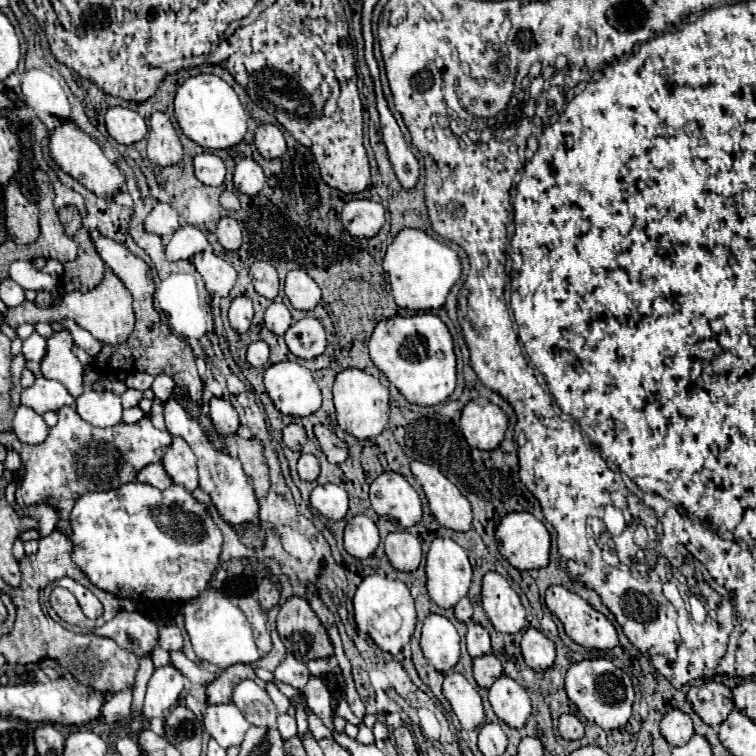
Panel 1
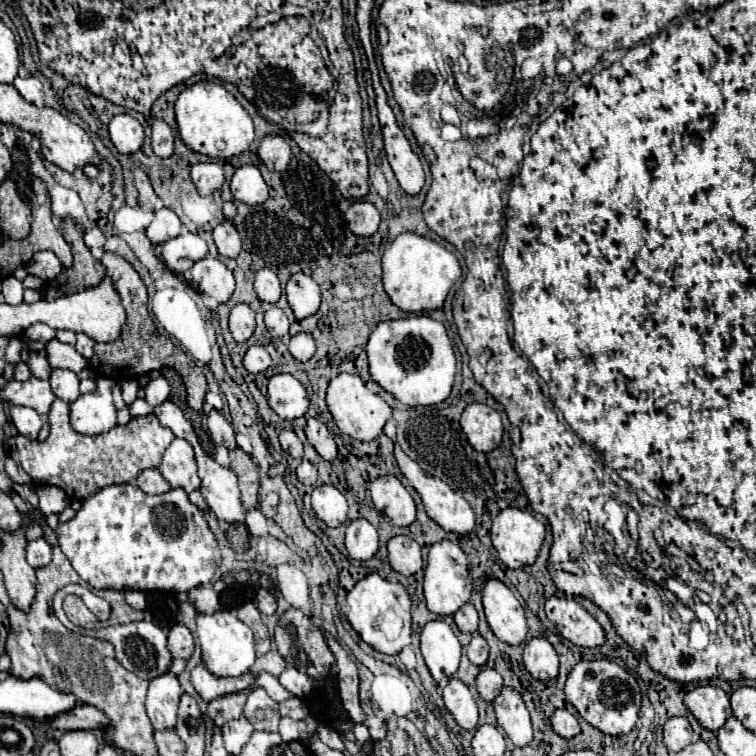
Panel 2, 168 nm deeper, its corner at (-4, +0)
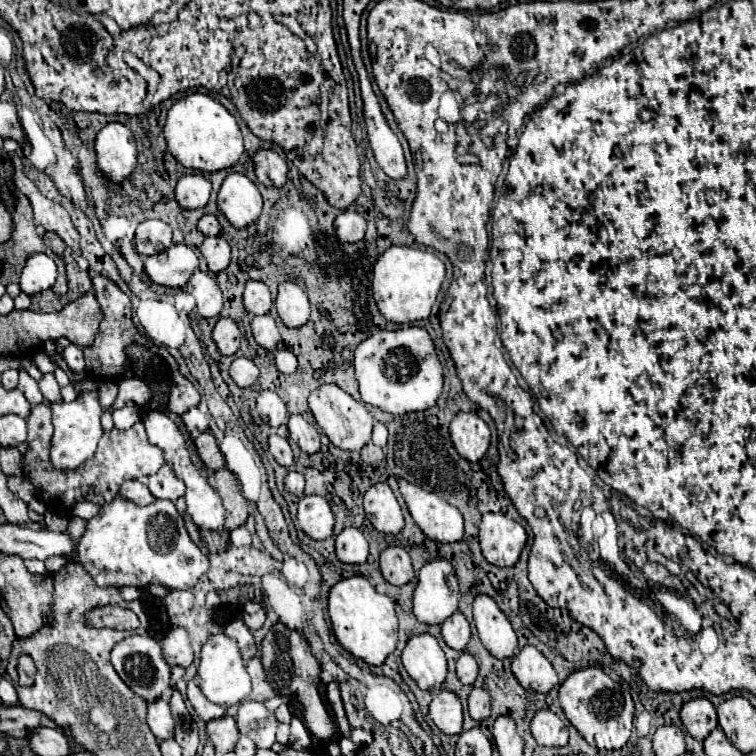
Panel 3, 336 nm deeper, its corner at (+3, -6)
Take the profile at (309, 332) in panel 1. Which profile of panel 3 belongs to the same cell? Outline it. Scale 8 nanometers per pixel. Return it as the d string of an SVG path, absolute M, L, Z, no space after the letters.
M283 349L283 351L277 351L277 355L275 355L275 365L277 365L277 369L279 369L281 373L291 375L291 373L295 373L295 369L297 369L297 359L295 359L295 355L293 355L289 349Z

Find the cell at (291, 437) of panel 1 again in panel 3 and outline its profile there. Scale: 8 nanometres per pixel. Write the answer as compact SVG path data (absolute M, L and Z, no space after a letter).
M269 435L269 453L275 457L275 461L283 467L293 465L293 451L289 447L289 441L279 435Z

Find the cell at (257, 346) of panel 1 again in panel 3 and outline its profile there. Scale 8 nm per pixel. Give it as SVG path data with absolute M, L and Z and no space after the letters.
M237 357L231 367L229 367L229 375L235 381L237 387L241 389L249 389L255 385L257 377L259 377L259 369L255 367L255 363L247 357Z

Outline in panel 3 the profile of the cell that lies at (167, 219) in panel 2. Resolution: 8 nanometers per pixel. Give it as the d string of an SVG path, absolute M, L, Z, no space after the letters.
M159 219L139 223L133 239L133 249L139 255L155 255L171 247L171 227Z

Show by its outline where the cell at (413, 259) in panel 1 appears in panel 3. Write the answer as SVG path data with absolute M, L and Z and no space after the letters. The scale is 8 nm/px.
M389 247L373 267L373 299L381 315L391 323L427 319L445 279L445 265L429 251L413 247Z

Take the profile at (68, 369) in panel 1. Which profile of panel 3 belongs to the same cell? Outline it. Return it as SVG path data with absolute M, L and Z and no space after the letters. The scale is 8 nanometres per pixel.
M45 373L41 379L39 379L39 389L43 393L43 397L51 403L59 403L61 401L61 395L59 395L59 385L57 385L57 379L53 373Z

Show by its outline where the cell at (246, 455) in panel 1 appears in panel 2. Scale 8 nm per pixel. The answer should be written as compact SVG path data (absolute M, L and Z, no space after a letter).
M240 447L230 451L230 469L238 475L238 485L242 491L242 503L248 511L258 507L258 491L260 491L260 473L258 465L254 463L248 453Z

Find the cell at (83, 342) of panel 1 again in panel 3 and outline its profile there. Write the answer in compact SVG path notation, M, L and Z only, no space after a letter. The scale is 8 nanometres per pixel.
M69 345L63 349L61 357L65 359L69 371L73 373L85 373L85 361L83 361L83 351L77 345Z

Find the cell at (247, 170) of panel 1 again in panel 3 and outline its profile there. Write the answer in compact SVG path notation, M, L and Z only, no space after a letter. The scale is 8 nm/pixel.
M229 173L219 189L217 207L235 229L243 229L257 221L263 201L253 181L241 173Z

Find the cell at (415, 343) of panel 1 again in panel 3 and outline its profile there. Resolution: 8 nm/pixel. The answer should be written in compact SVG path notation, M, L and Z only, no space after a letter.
M421 327L375 331L355 349L353 367L361 399L385 413L403 415L409 411L425 411L433 407L441 395L443 367L437 359L429 333Z

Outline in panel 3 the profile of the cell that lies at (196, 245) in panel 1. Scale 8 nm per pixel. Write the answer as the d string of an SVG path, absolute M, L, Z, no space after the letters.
M171 245L169 249L147 257L143 263L147 277L165 287L185 287L197 265L199 259L187 245Z

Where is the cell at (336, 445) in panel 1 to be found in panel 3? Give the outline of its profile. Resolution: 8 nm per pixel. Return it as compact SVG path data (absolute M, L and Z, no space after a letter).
M289 415L287 427L289 427L289 437L299 445L301 451L305 451L309 455L313 455L313 453L319 451L319 447L321 447L319 433L301 415Z

